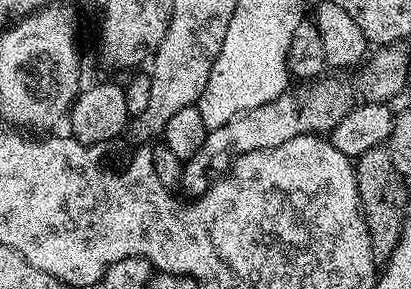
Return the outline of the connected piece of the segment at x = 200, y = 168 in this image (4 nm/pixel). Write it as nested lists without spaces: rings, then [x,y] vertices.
[[[324,75],[310,83],[300,84],[303,86],[296,93],[288,91],[277,95],[277,99],[269,99],[269,103],[261,103],[261,107],[249,107],[249,111],[241,111],[237,115],[233,115],[233,119],[229,119],[229,123],[221,123],[221,127],[208,129],[205,143],[201,143],[201,151],[197,151],[197,155],[193,155],[188,161],[183,162],[181,189],[191,193],[190,195],[207,192],[213,184],[213,179],[224,176],[230,170],[235,158],[240,157],[242,153],[268,149],[269,147],[281,147],[281,143],[293,139],[296,135],[305,135],[306,133],[330,134],[331,129],[337,127],[337,123],[341,123],[341,119],[345,119],[345,115],[353,107],[353,101],[347,98],[347,85],[339,78],[342,76],[331,76],[335,77]]]

